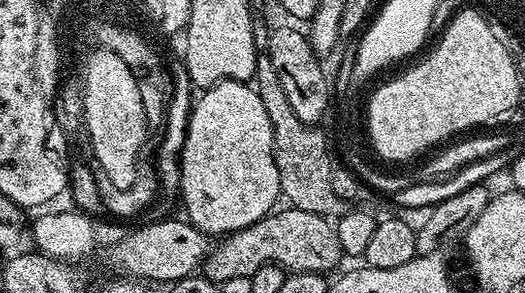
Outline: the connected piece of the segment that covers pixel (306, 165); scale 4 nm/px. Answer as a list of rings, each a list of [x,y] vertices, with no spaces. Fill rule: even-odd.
[[[266,54],[256,57],[256,75],[254,77],[256,93],[262,98],[262,106],[266,106],[266,115],[270,118],[274,146],[274,162],[278,166],[278,178],[283,199],[298,210],[310,210],[310,214],[318,214],[329,218],[345,216],[350,211],[349,201],[338,198],[334,194],[332,181],[332,152],[328,149],[328,140],[319,131],[319,127],[302,122],[298,114],[294,114],[294,106],[286,99],[286,90],[282,90],[282,82],[278,82],[278,74],[274,70],[274,62]]]

